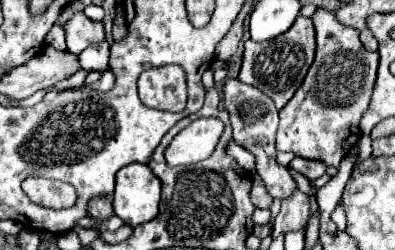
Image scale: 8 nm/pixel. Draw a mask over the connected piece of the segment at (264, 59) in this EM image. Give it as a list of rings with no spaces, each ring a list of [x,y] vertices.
[[[298,16],[296,22],[290,26],[288,32],[276,36],[274,40],[266,42],[244,42],[244,58],[242,68],[238,74],[238,80],[244,84],[252,84],[254,88],[260,88],[266,96],[270,96],[276,104],[276,108],[284,108],[284,104],[294,96],[298,86],[302,84],[312,60],[314,60],[314,24],[310,18]]]

